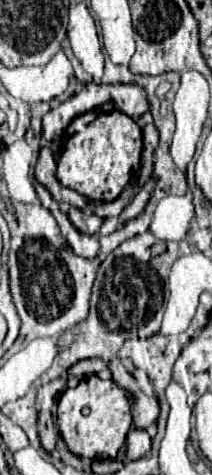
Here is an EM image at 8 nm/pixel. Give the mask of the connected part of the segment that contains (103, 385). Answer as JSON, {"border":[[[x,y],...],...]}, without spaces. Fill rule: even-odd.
{"border":[[[91,375],[77,387],[63,391],[57,403],[57,421],[71,453],[87,459],[115,459],[131,427],[131,403],[115,381]]]}

